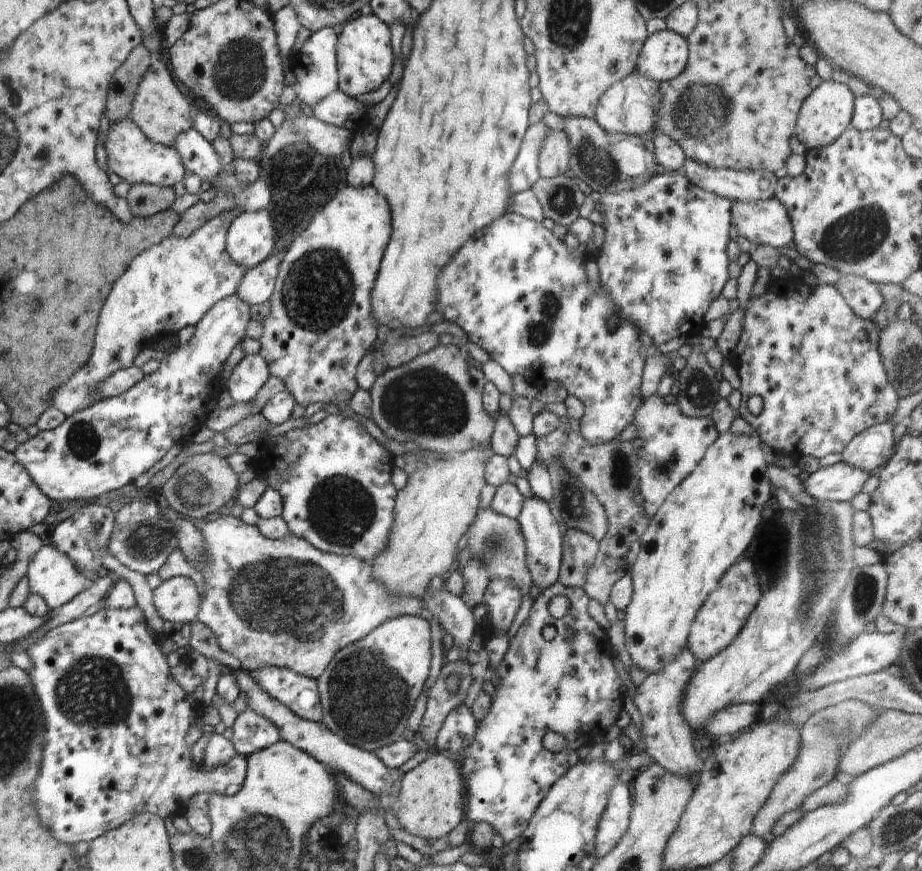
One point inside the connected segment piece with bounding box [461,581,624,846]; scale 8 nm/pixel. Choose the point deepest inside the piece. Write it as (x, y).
(568, 685)

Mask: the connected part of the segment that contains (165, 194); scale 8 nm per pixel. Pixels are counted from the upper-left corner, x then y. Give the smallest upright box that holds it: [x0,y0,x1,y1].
[125,183,177,217]

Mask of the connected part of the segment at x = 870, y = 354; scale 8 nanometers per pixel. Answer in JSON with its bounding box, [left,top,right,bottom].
[734,260,899,458]

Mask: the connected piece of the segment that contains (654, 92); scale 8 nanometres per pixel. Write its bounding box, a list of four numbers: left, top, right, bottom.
[594,70,660,139]

